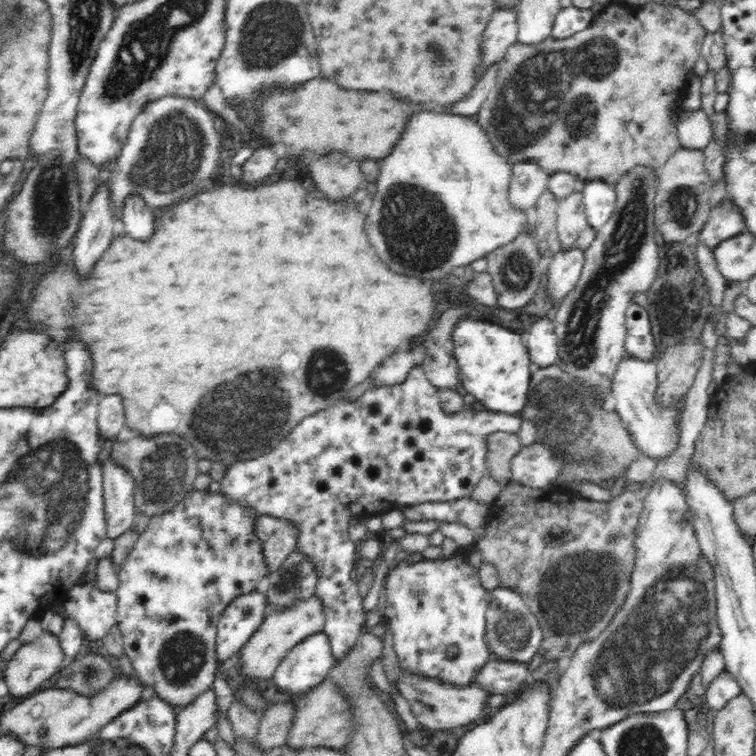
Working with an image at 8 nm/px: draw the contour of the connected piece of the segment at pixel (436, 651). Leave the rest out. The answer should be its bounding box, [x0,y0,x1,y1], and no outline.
[383,550,496,687]

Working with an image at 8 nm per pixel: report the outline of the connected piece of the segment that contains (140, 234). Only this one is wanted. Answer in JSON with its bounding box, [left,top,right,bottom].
[120,194,154,240]

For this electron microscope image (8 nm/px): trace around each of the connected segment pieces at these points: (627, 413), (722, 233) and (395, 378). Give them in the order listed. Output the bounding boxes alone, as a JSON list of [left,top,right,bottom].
[[610,355,681,460],[698,198,745,250],[371,346,424,386]]

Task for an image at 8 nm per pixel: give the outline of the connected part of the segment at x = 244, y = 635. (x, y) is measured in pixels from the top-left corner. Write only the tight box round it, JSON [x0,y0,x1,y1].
[216,589,268,662]

